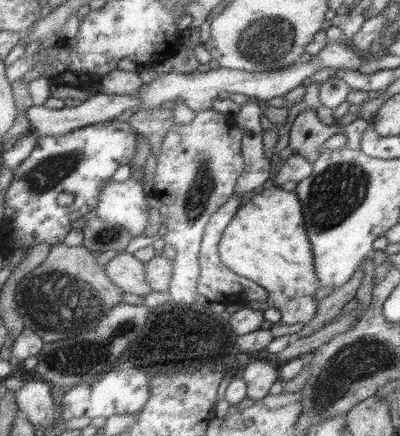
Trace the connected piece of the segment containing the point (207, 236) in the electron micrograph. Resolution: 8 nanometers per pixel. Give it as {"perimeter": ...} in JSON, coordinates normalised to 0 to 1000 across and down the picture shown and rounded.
{"perimeter":[[[583,445],[560,470],[520,502],[513,523],[508,525],[508,541],[498,562],[495,608],[500,612],[498,635],[493,644],[493,674],[505,677],[523,695],[555,695],[555,700],[533,700],[535,704],[555,704],[575,695],[600,695],[600,700],[620,690],[663,690],[670,674],[650,656],[640,654],[635,644],[623,644],[610,635],[590,633],[575,617],[550,599],[543,562],[575,502],[600,475],[603,450]]]}

